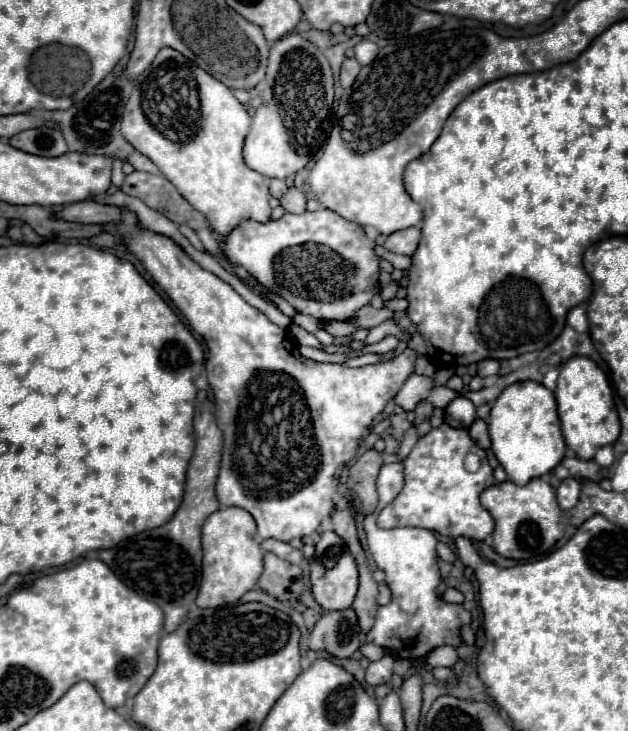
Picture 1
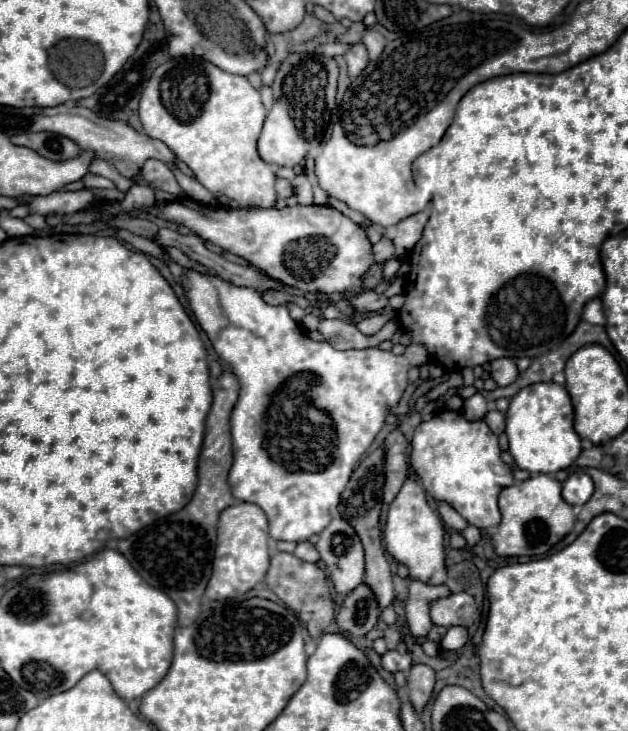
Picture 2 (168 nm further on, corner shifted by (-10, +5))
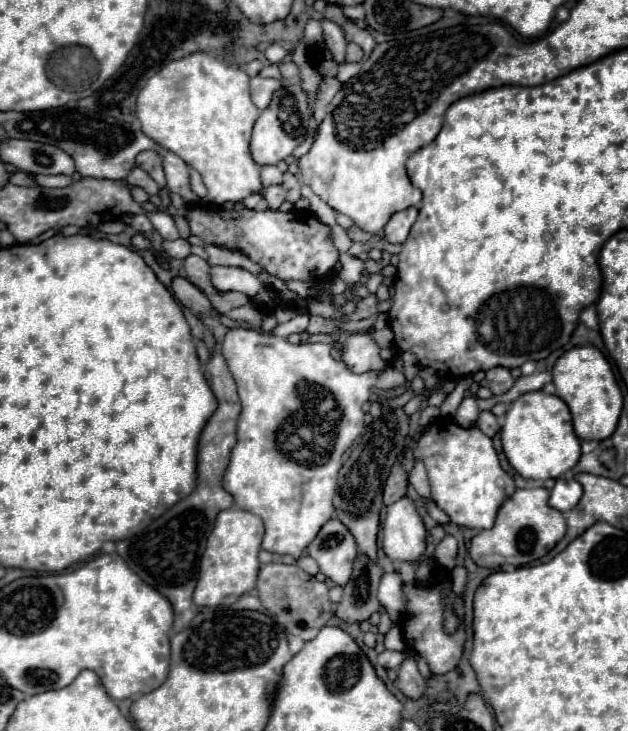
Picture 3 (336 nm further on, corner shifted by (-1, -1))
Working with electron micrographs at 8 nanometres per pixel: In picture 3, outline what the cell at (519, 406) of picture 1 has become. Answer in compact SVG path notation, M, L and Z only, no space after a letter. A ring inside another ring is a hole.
M543 391L525 393L511 403L501 427L501 445L509 465L523 479L557 479L581 457L581 447L573 433L569 407L557 395L547 395Z

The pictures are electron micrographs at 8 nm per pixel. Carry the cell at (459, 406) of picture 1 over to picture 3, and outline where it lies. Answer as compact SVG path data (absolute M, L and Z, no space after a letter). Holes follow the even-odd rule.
M465 397L463 403L459 405L457 413L455 413L455 421L461 427L473 427L477 423L479 417L479 407L477 407L477 399L475 397Z

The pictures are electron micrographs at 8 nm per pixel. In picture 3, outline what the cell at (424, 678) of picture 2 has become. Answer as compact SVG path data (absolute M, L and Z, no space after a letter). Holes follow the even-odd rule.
M405 659L405 663L401 663L399 669L399 677L395 681L397 689L407 697L407 699L419 699L425 693L425 679L423 675L417 671L417 663L413 659Z

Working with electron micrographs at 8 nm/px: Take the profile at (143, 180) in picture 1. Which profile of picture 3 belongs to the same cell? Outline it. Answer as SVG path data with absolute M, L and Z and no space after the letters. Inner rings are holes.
M143 151L141 155L137 155L137 165L155 179L159 189L165 189L165 175L161 171L161 159L157 159L153 151Z

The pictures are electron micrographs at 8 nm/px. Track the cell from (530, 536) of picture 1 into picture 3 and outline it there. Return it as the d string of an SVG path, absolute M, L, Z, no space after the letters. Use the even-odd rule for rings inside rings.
M529 487L529 489L517 489L497 511L495 525L487 531L477 533L471 539L471 557L481 567L493 567L497 569L503 563L511 563L515 567L529 565L537 559L541 559L549 549L557 545L557 541L563 539L567 531L563 515L549 507L549 491L545 487Z

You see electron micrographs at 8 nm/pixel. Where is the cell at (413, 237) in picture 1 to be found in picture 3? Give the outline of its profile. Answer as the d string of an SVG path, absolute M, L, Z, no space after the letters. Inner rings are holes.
M409 207L405 211L399 211L391 217L391 221L385 225L385 239L389 243L403 243L409 235L409 229L413 227L417 219L417 207Z

